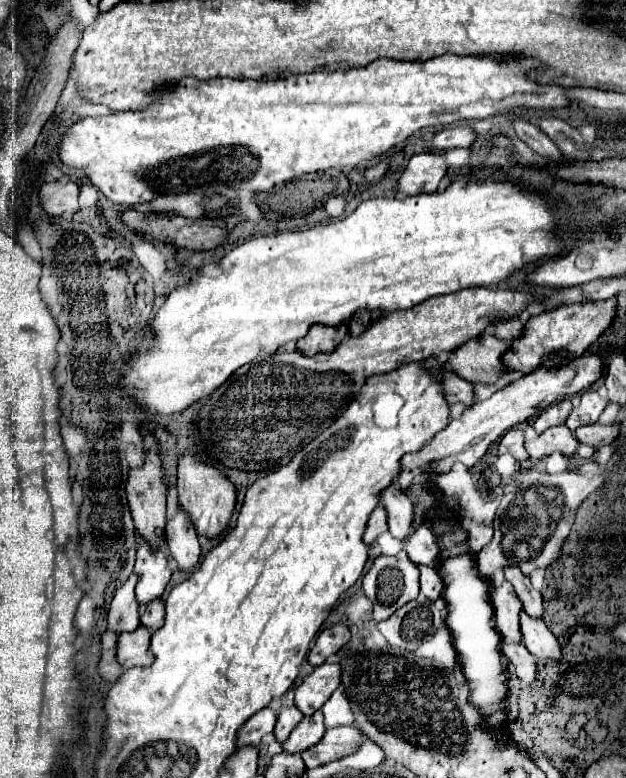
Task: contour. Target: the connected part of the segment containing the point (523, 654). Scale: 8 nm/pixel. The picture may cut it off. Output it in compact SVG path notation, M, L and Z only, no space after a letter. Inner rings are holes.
M504 644L502 646L502 654L514 666L516 676L524 684L532 686L532 682L536 680L536 658L526 650L526 646L524 644Z

